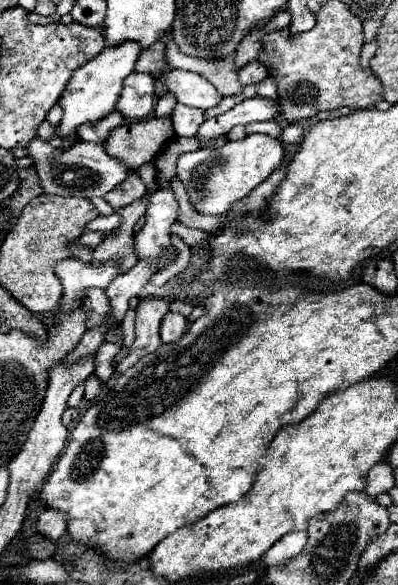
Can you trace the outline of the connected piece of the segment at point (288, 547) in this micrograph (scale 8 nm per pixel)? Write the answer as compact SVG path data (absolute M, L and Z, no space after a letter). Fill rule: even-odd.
M297 531L297 533L287 533L287 537L281 537L263 557L261 557L261 565L263 567L273 567L273 565L281 565L283 561L293 559L295 555L301 553L301 549L307 543L307 533L305 531Z

